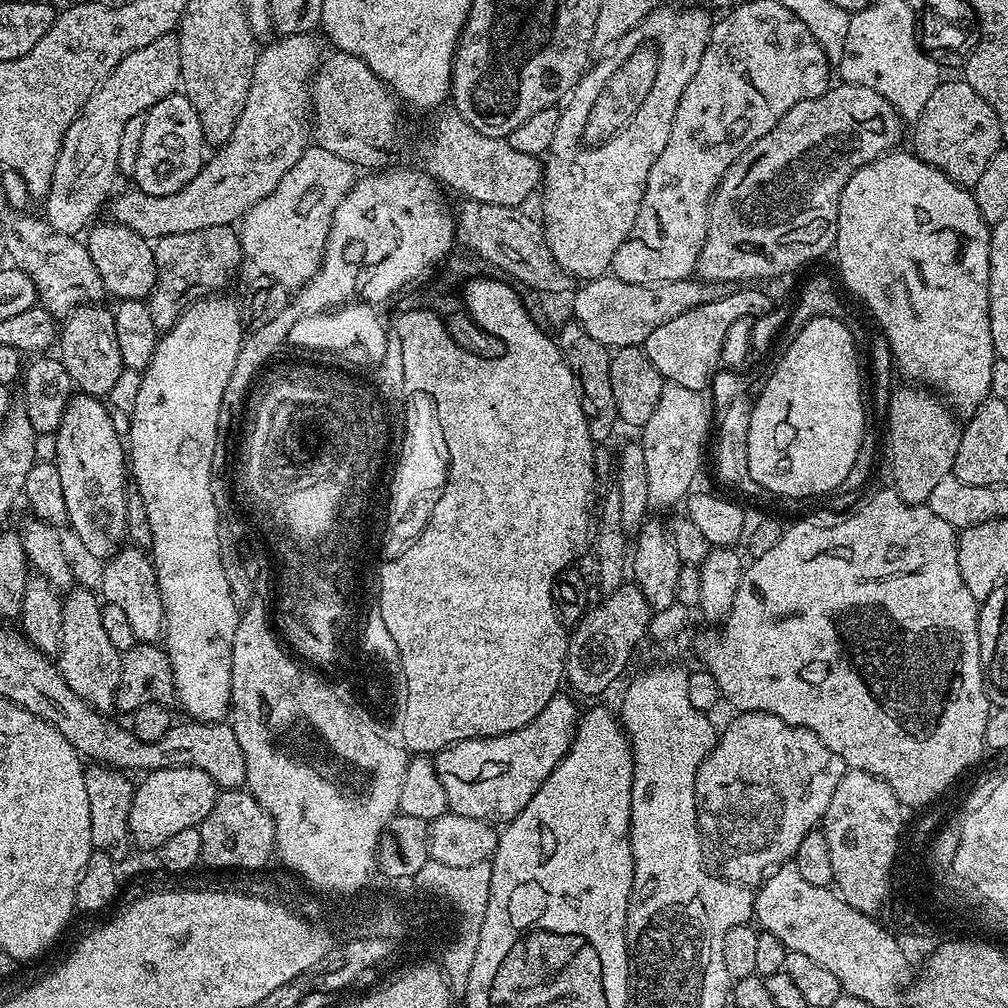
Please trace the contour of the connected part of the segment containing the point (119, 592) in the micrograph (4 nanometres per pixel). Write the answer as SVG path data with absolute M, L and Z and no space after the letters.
M124 546L103 565L103 568L104 577L100 580L101 589L99 588L103 599L109 604L119 606L126 613L139 643L157 643L164 635L164 607L156 581L156 566L152 563L151 555L145 549Z

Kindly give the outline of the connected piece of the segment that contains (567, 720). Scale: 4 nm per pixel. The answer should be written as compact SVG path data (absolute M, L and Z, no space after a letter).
M557 694L542 706L542 714L526 726L497 736L460 740L435 753L438 782L446 790L449 812L489 822L507 822L523 810L530 798L568 753L576 738L578 711L571 695Z

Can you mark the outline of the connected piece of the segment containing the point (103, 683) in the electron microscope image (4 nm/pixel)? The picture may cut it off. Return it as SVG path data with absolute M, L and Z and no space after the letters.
M76 586L63 597L58 667L62 678L66 678L66 686L70 686L74 694L78 694L97 712L108 714L113 711L116 703L122 653L114 650L114 645L106 635L106 629L102 626L102 600L95 591L93 592L88 588Z

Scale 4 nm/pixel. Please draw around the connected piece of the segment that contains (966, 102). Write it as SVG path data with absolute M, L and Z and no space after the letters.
M962 78L945 79L926 101L912 128L910 148L918 159L942 170L954 183L965 186L975 186L978 178L982 178L990 158L1000 151L1005 139L994 106Z

